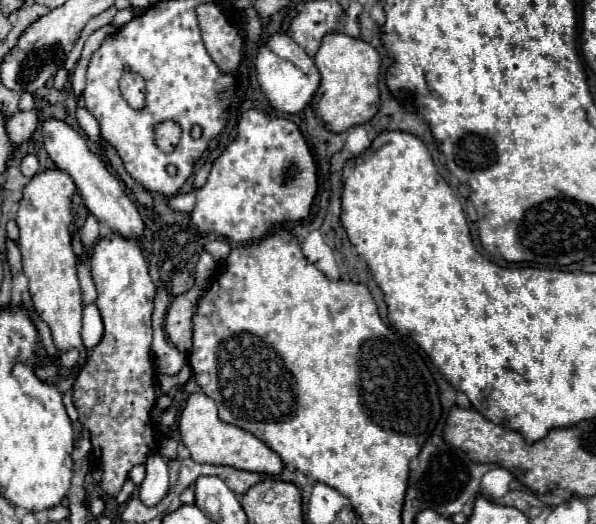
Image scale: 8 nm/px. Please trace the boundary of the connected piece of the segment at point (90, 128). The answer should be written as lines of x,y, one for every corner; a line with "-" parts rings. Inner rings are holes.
79,107
79,109
77,109
77,121
79,121
81,129
87,133
87,137
89,137
91,141
101,143
101,131
99,131
99,123
95,121
95,117
93,117
93,115
91,115
87,109
83,109
83,107

